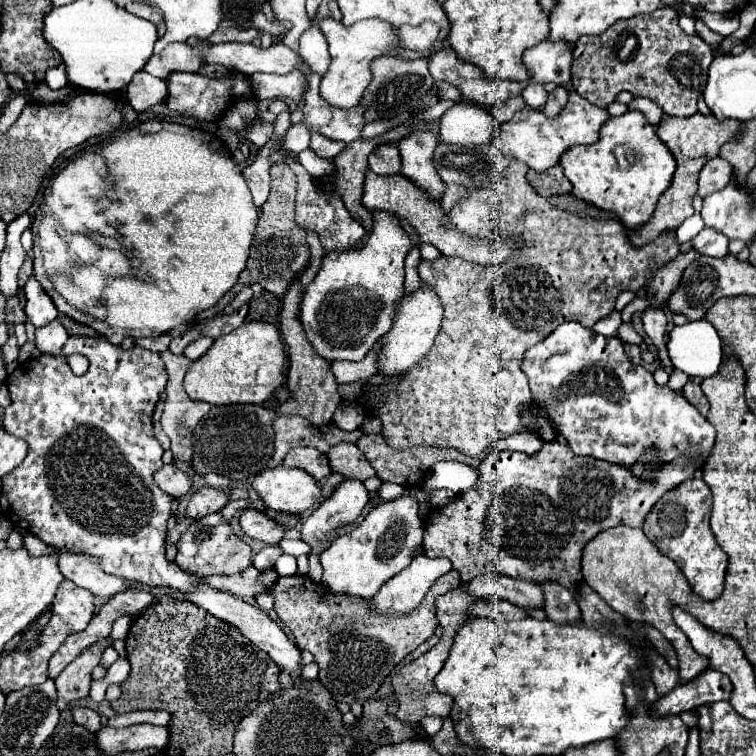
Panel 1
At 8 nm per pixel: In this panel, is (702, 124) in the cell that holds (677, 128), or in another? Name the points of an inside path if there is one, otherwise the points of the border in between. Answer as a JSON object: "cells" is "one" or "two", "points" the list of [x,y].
{"cells":"one","points":[[681,125]]}

